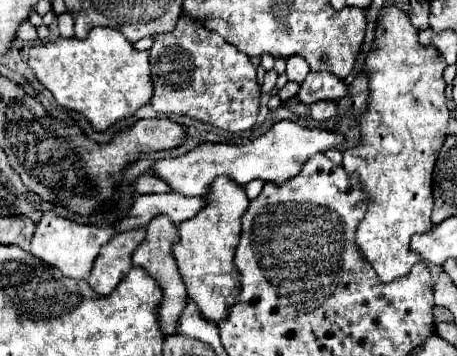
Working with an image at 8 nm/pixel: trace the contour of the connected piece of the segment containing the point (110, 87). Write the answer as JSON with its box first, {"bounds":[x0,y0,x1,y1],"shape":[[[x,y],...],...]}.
{"bounds":[28,29,152,131],"shape":[[[92,29],[86,39],[58,37],[30,47],[28,65],[64,109],[78,111],[98,131],[106,131],[118,119],[132,115],[152,97],[150,53],[138,51],[116,29]]]}

